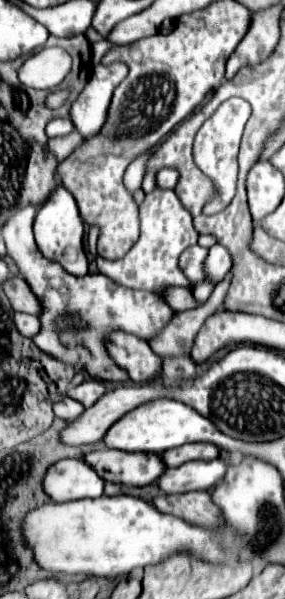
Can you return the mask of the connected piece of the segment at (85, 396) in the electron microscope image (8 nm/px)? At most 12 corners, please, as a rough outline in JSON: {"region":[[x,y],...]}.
{"region":[[86,378],[68,390],[68,396],[94,406],[106,386],[98,378]]}

